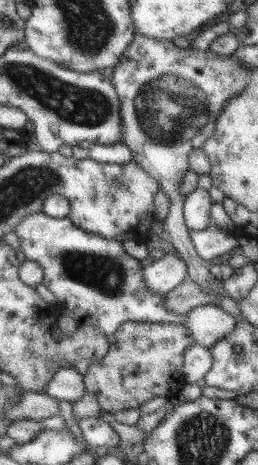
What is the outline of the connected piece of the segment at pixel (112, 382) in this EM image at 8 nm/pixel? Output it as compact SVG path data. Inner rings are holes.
M126 321L118 327L116 330L116 341L114 343L110 343L110 347L108 353L104 355L104 357L94 360L89 363L89 370L86 374L84 374L83 382L85 385L85 391L90 392L94 398L96 398L100 404L100 408L102 408L104 413L118 413L123 410L138 410L143 404L148 402L150 399L157 397L166 397L168 399L174 399L177 395L181 394L181 389L187 384L184 379L184 351L190 348L190 345L196 344L196 340L194 340L194 336L192 336L192 332L188 327L182 325L178 325L176 323L150 323L150 322L140 322L140 321Z

